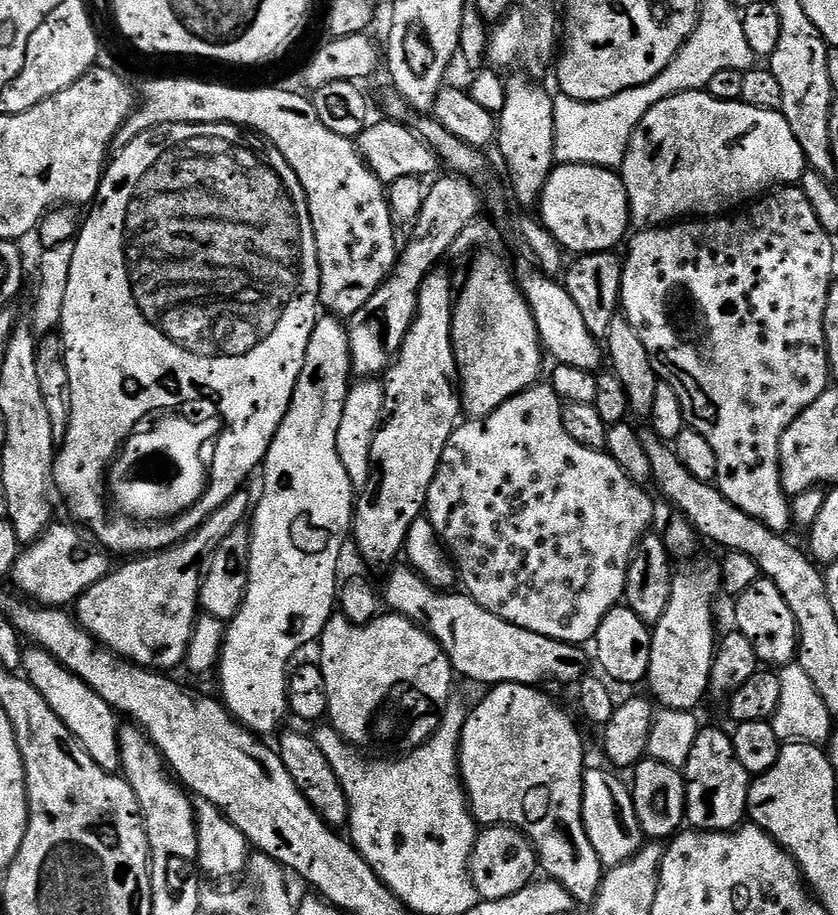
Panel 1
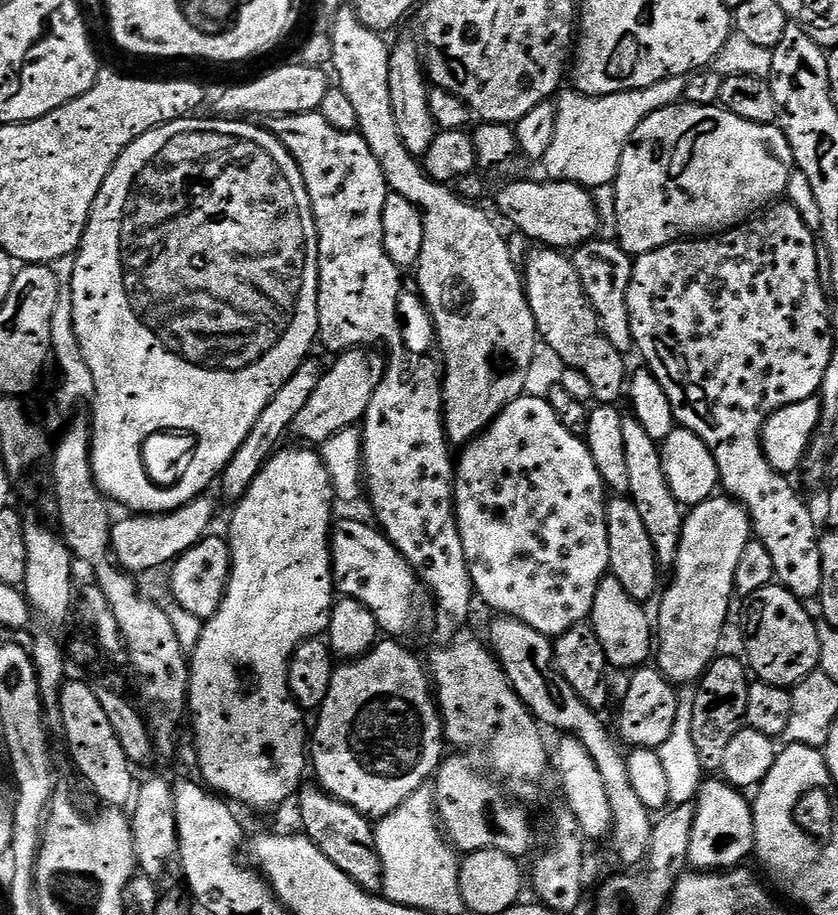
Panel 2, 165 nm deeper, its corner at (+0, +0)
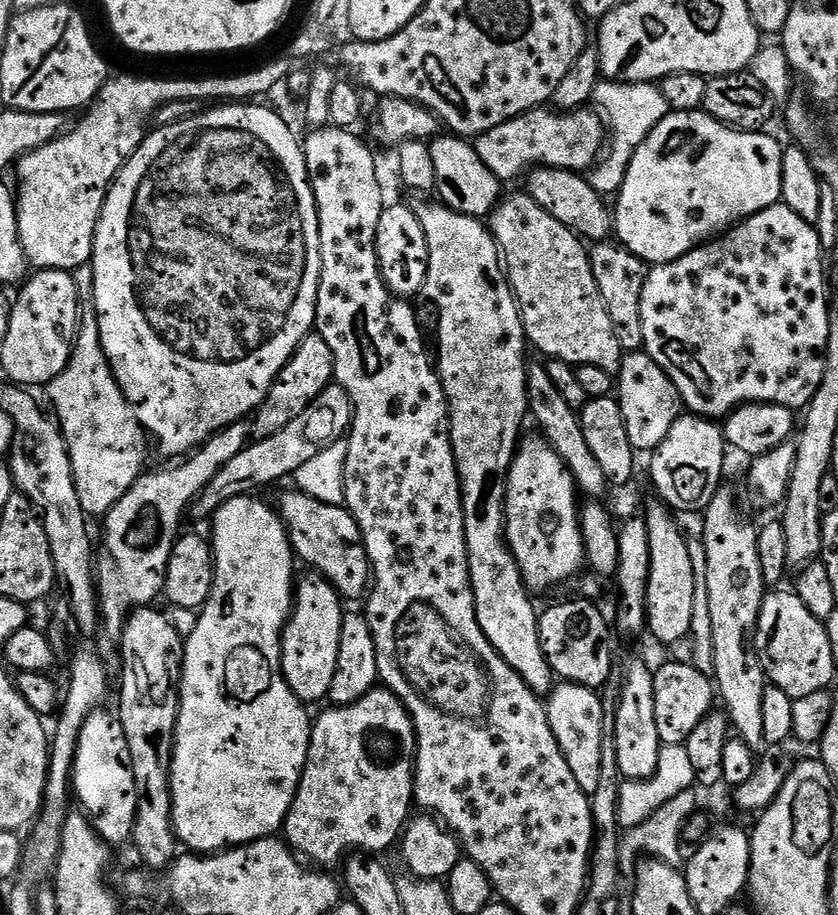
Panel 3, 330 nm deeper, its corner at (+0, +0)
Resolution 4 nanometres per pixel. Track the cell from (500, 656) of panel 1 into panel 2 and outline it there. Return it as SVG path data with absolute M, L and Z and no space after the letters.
M360 520L335 521L332 530L332 583L335 591L341 597L349 596L362 602L362 606L366 606L366 610L374 614L381 633L389 637L404 638L400 636L408 636L411 632L430 631L432 619L438 616L431 591L422 583L408 559L388 541L383 531L369 524L363 524Z

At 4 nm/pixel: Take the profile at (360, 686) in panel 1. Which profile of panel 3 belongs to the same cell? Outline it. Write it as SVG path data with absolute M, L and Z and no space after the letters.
M377 686L358 698L358 702L328 706L320 717L315 717L308 761L292 808L284 820L282 836L288 847L305 861L313 860L308 862L316 866L340 864L353 850L380 854L378 852L386 851L391 844L393 847L410 819L411 808L414 808L415 762L416 728L412 724L412 715L389 688Z

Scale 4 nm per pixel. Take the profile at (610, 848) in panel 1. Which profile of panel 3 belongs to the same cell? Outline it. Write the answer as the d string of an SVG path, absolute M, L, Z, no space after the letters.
M560 682L553 687L546 700L550 730L558 738L558 746L566 758L566 766L578 778L578 786L586 793L598 790L602 767L602 722L604 721L604 702L599 691Z

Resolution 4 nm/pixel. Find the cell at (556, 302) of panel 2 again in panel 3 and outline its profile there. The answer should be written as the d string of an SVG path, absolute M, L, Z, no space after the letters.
M526 194L505 195L492 209L491 220L490 231L496 239L496 247L500 249L512 293L516 295L516 305L520 308L520 321L524 323L527 343L531 347L533 344L542 355L552 360L561 360L573 366L598 366L598 370L619 373L626 353L614 335L614 322L610 322L610 314L606 310L606 302L602 302L598 282L594 282L585 241L562 226L558 218L546 214L546 210L542 210L542 206L538 206L534 198Z

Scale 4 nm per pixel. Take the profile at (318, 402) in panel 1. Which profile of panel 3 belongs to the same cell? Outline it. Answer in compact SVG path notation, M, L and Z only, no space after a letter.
M255 495L239 496L226 502L211 517L212 559L216 561L216 577L210 590L210 598L204 607L199 609L194 626L194 634L186 637L184 642L184 668L180 671L180 713L176 719L176 745L172 751L172 829L176 832L177 841L184 844L192 854L215 854L226 848L237 848L239 844L249 844L255 840L266 840L275 837L283 829L284 820L292 808L304 767L308 761L308 747L312 741L313 721L308 720L305 701L300 700L290 690L280 669L280 639L284 637L284 627L292 614L294 603L294 579L292 580L292 560L294 553L288 541L288 532L284 528L279 511L260 500Z

